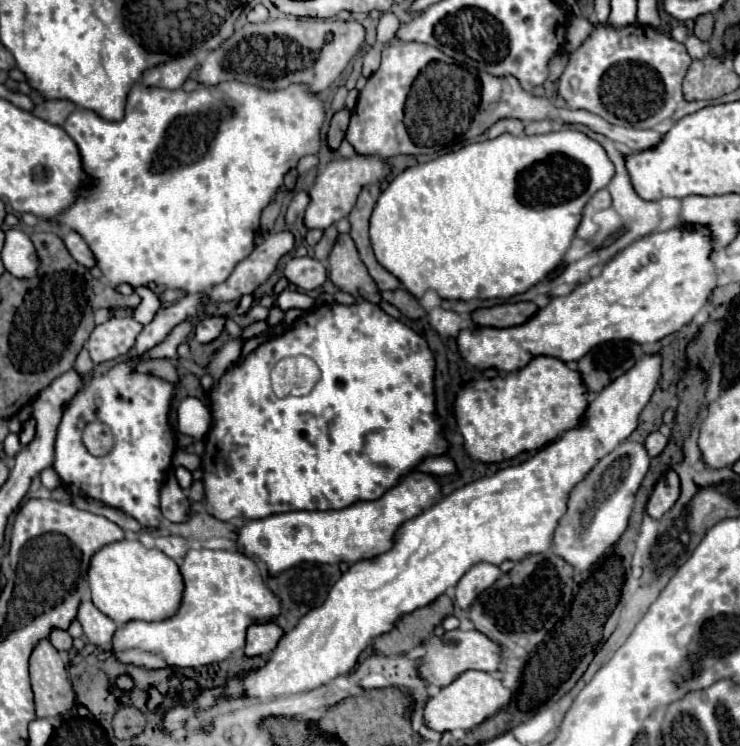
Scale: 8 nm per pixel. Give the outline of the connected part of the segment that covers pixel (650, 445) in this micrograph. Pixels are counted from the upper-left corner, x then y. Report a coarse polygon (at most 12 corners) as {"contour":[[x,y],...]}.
{"contour":[[661,432],[647,436],[645,450],[657,456],[665,448],[667,438]]}

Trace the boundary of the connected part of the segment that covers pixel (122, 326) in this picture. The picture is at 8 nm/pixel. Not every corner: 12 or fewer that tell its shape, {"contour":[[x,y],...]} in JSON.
{"contour":[[111,316],[87,340],[93,364],[125,358],[143,326]]}

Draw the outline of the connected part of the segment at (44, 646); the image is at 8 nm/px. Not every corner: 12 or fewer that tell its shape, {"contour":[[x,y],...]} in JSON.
{"contour":[[47,638],[31,652],[37,716],[73,708],[65,658]]}

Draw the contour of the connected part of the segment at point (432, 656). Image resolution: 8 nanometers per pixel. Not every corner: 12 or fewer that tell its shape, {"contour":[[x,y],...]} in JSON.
{"contour":[[477,630],[421,644],[419,678],[443,688],[465,670],[495,672],[499,646]]}

